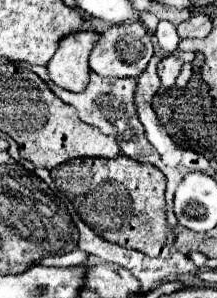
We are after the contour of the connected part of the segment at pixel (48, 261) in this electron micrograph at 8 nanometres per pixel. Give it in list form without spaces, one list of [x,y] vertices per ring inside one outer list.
[[[76,248],[74,251],[61,255],[50,255],[42,258],[37,265],[55,266],[55,267],[68,267],[84,264],[89,257],[89,254]]]

